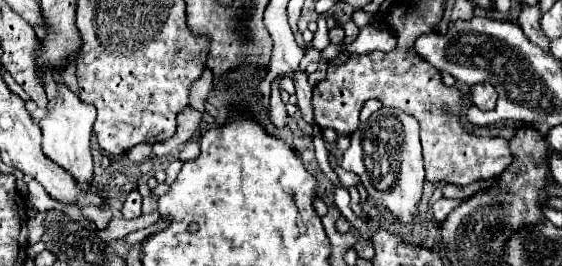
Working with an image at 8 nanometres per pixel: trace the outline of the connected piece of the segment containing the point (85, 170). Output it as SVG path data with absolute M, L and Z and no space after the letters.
M57 83L57 101L49 109L47 117L41 121L43 131L43 153L63 167L77 183L91 183L93 181L93 159L91 159L91 131L95 123L93 105L81 103L81 99L69 91L63 83Z

